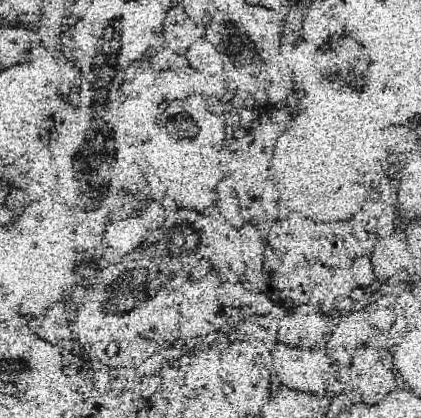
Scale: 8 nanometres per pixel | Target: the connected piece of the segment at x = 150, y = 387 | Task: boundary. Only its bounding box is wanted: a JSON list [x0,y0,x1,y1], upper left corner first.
[140,376,162,398]

